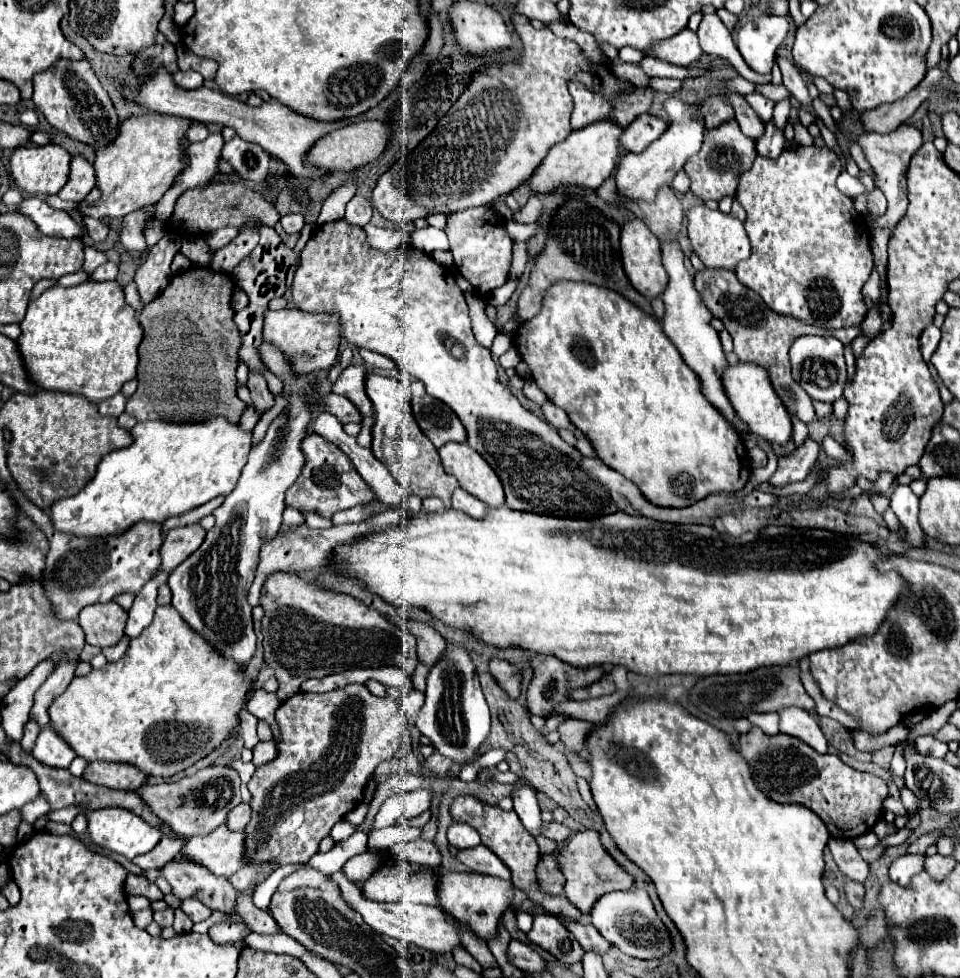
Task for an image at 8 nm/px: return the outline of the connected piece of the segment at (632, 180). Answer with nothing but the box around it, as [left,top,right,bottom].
[613,97,703,201]

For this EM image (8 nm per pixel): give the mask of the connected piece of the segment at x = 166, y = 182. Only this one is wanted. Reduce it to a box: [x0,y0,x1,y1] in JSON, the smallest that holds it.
[79,113,191,219]

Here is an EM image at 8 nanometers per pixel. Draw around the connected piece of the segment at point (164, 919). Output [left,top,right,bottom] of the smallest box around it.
[153,907,173,927]

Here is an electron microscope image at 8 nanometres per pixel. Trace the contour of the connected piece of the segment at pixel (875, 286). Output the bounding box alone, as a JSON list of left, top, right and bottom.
[862,267,880,301]

